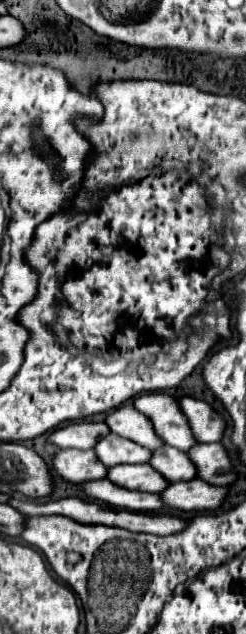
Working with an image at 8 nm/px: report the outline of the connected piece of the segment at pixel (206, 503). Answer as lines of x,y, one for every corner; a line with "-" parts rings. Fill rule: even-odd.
197,478
187,482
171,482
163,492
159,492
165,508
177,508
185,512
215,510
225,494
227,488
211,486

